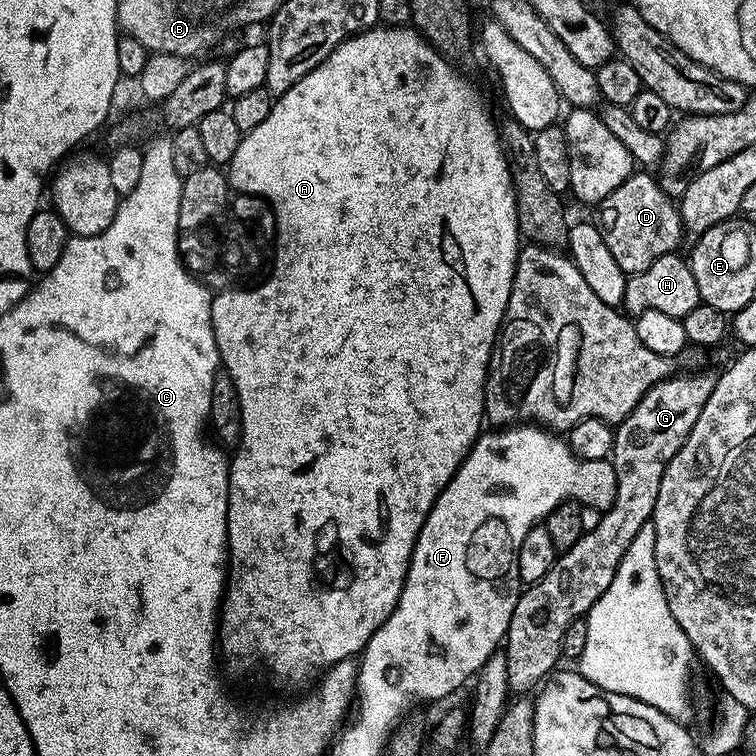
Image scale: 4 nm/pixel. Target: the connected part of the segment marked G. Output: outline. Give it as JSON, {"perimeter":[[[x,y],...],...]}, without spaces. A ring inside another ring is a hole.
{"perimeter":[[[696,372],[693,376],[680,376],[681,374],[673,374],[666,380],[659,380],[658,383],[651,388],[644,397],[638,402],[638,406],[634,406],[634,410],[630,410],[630,414],[621,424],[615,425],[614,431],[616,441],[612,447],[611,461],[612,469],[616,472],[616,498],[612,503],[612,507],[601,515],[598,526],[594,526],[594,530],[585,532],[582,538],[578,538],[578,542],[574,542],[574,546],[570,546],[570,550],[559,553],[557,555],[554,566],[546,573],[541,580],[527,585],[521,591],[518,602],[514,606],[514,614],[510,618],[510,626],[508,627],[508,635],[502,644],[502,651],[508,659],[507,669],[507,689],[512,694],[528,694],[528,691],[539,689],[557,671],[558,663],[562,660],[562,642],[563,635],[570,628],[570,624],[575,620],[587,617],[588,612],[594,606],[594,602],[598,602],[598,598],[602,598],[602,594],[606,594],[606,590],[610,586],[610,582],[614,582],[614,574],[618,570],[618,566],[622,562],[622,558],[626,554],[626,550],[630,550],[630,542],[634,542],[634,534],[638,534],[638,530],[642,530],[642,526],[649,523],[652,519],[652,511],[654,510],[654,502],[658,502],[658,490],[662,490],[662,474],[666,474],[666,466],[670,462],[670,458],[674,458],[674,454],[678,454],[678,450],[686,442],[686,438],[690,434],[690,430],[694,426],[694,422],[698,422],[698,414],[702,414],[702,406],[706,406],[706,402],[710,398],[710,394],[714,390],[717,382],[715,375],[711,376],[708,372]]]}

